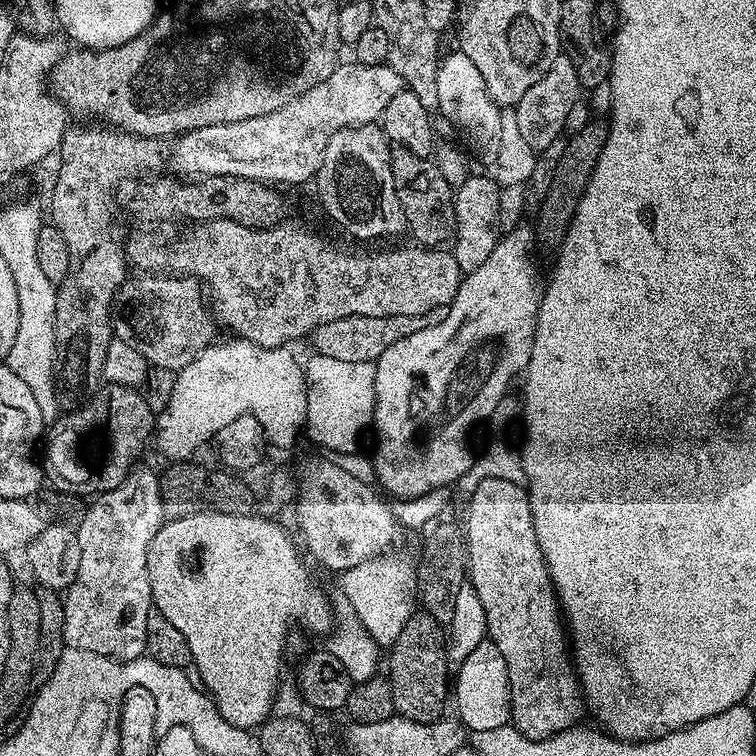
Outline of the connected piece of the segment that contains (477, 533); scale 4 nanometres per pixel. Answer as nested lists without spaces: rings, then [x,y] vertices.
[[[488,478],[467,497],[466,502],[466,576],[482,602],[482,610],[486,610],[487,639],[498,646],[499,653],[506,660],[512,704],[510,724],[527,740],[549,739],[581,723],[580,715],[585,715],[586,701],[570,659],[570,644],[562,623],[560,602],[556,599],[552,579],[548,577],[548,567],[538,546],[538,534],[534,534],[534,518],[530,514],[528,493],[512,481]]]

